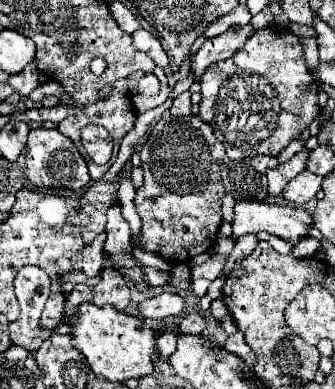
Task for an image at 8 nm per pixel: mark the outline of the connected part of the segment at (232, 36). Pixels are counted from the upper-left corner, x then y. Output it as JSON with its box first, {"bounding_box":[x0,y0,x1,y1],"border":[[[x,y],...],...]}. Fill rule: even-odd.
{"bounding_box":[192,25,254,79],"border":[[[238,25],[238,27],[232,27],[212,39],[206,39],[204,45],[198,49],[198,53],[194,55],[194,61],[192,61],[192,71],[196,75],[196,79],[202,75],[202,71],[206,71],[206,67],[210,67],[212,63],[216,61],[222,61],[222,59],[228,59],[230,55],[234,55],[238,49],[244,47],[246,39],[250,35],[254,35],[254,25]]]}

